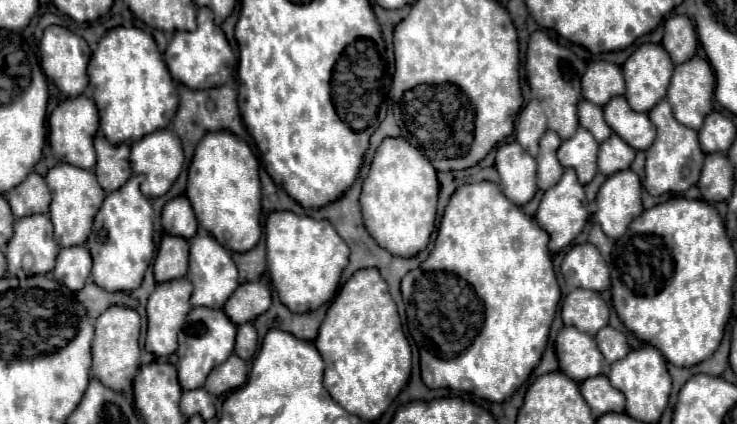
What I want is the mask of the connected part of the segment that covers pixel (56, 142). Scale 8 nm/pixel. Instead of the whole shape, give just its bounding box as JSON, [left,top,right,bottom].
[48,95,98,169]

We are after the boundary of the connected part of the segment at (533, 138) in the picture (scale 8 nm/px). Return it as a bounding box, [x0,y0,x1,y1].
[516,99,546,155]

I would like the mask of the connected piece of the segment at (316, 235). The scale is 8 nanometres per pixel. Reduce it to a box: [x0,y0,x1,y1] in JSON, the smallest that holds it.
[266,211,350,313]

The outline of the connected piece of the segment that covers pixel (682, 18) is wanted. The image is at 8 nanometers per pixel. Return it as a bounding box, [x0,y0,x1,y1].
[662,15,698,63]

